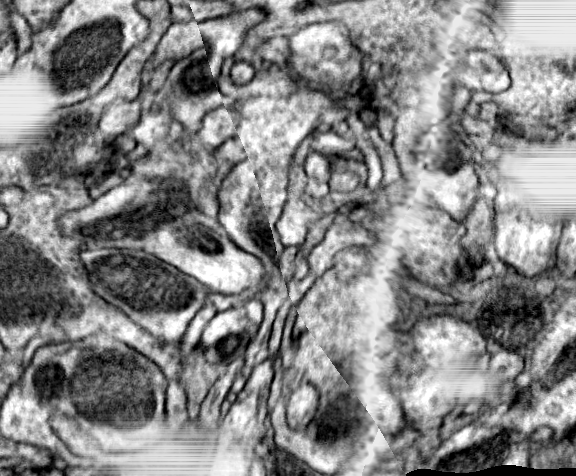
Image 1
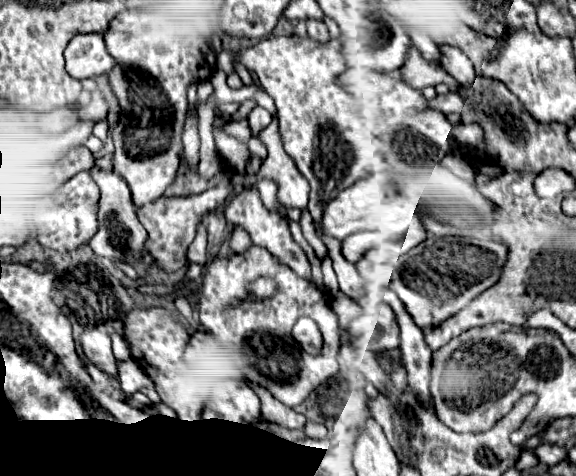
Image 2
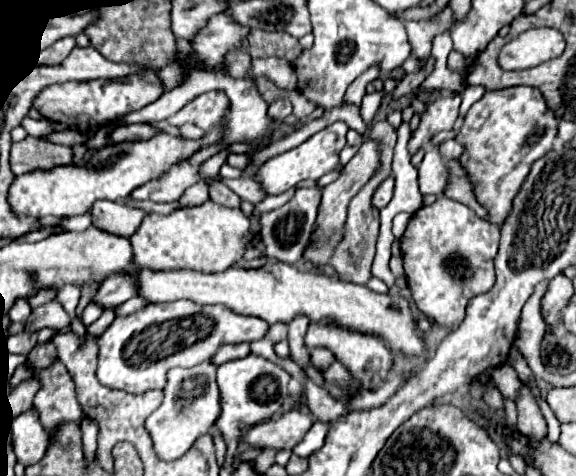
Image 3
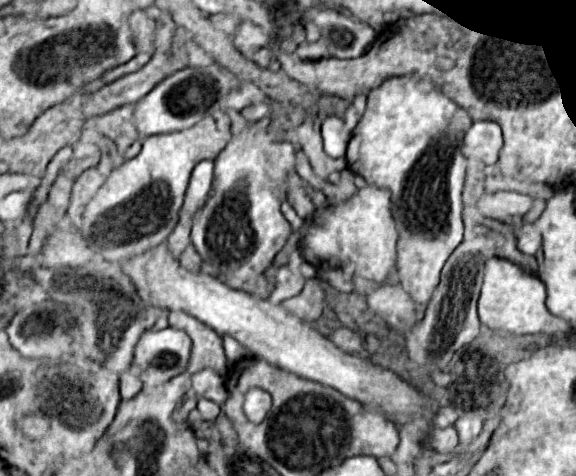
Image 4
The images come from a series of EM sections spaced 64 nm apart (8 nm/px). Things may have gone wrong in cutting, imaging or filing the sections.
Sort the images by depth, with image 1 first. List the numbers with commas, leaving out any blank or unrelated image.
1, 2, 4, 3

